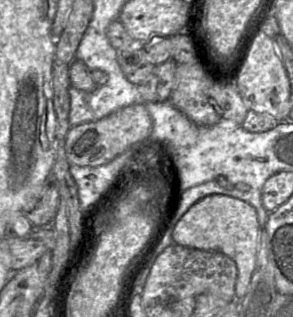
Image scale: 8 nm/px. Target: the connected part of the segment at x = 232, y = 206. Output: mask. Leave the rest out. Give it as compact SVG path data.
M211 194L199 200L183 215L172 232L172 239L181 246L218 251L231 258L237 266L236 300L242 300L255 270L259 232L257 212L252 205L234 197Z

